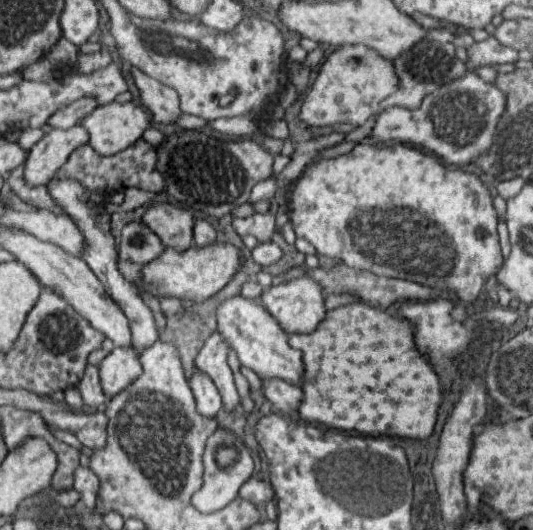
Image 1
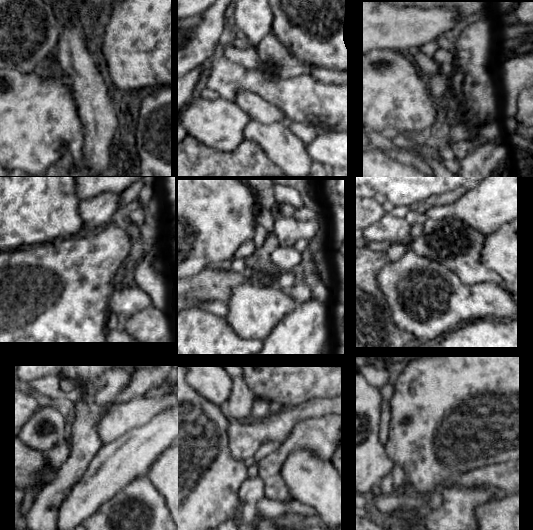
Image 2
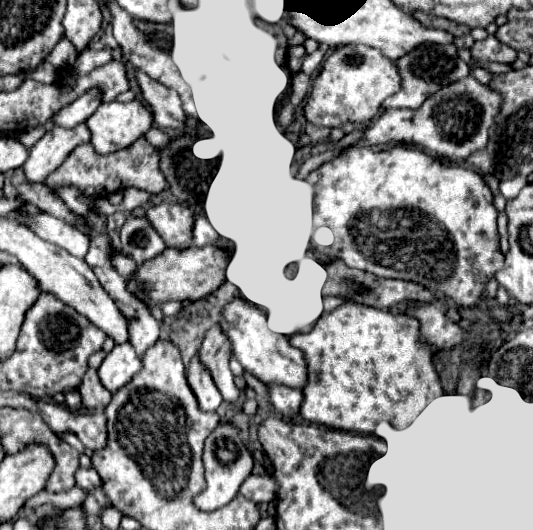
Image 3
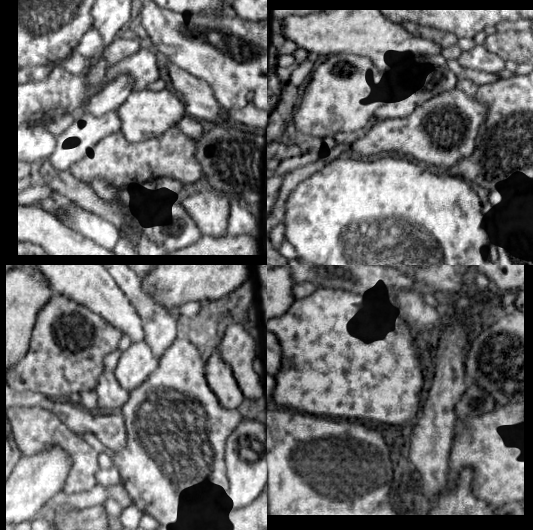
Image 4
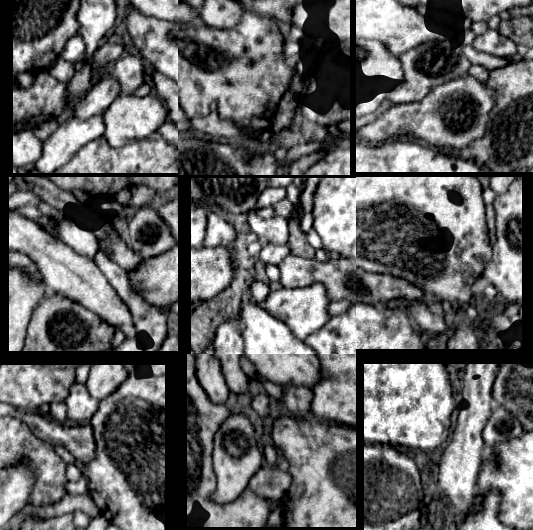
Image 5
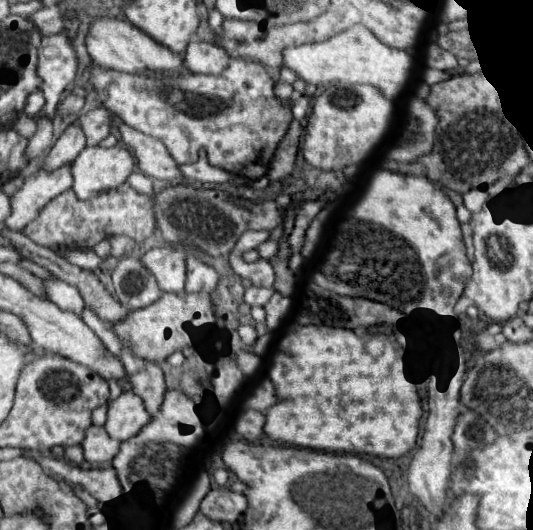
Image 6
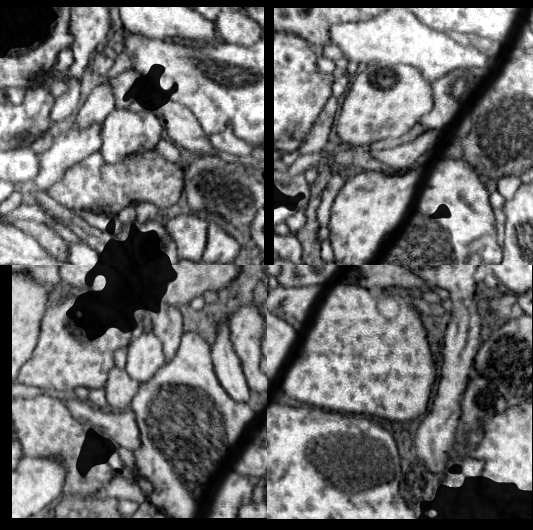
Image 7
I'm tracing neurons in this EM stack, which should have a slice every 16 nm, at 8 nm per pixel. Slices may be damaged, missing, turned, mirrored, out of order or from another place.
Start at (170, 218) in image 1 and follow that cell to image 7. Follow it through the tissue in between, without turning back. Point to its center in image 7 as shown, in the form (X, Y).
(190, 233)

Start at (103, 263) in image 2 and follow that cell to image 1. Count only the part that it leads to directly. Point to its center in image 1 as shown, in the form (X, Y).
(340, 497)

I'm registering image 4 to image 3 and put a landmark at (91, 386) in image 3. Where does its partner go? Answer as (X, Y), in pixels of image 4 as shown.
(108, 386)

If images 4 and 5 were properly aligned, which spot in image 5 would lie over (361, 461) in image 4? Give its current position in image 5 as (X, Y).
(393, 486)

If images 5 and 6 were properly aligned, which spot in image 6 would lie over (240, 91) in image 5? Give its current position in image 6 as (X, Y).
(231, 136)

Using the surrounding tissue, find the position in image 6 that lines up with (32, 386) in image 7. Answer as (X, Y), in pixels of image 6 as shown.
(8, 447)

